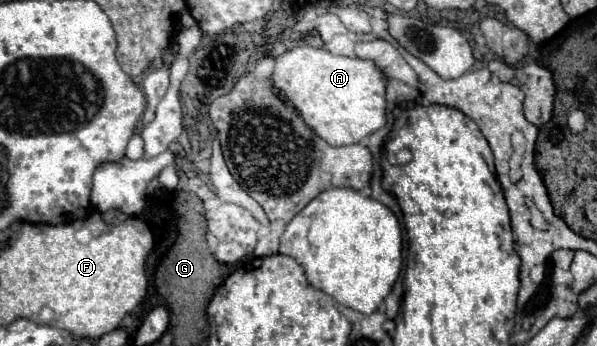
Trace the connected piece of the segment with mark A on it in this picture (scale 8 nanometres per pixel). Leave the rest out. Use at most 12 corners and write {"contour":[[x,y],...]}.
{"contour":[[300,45],[272,83],[334,147],[386,125],[388,75]]}

